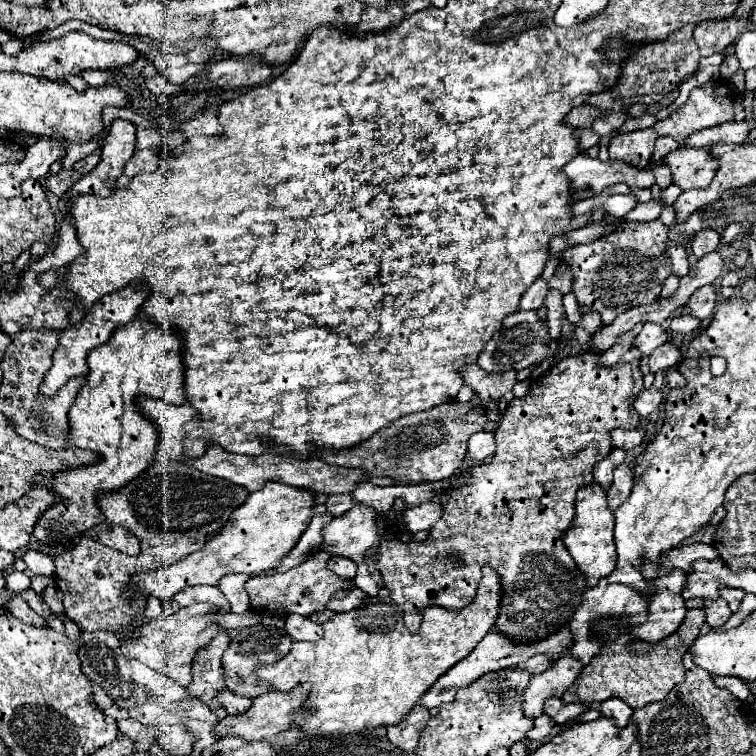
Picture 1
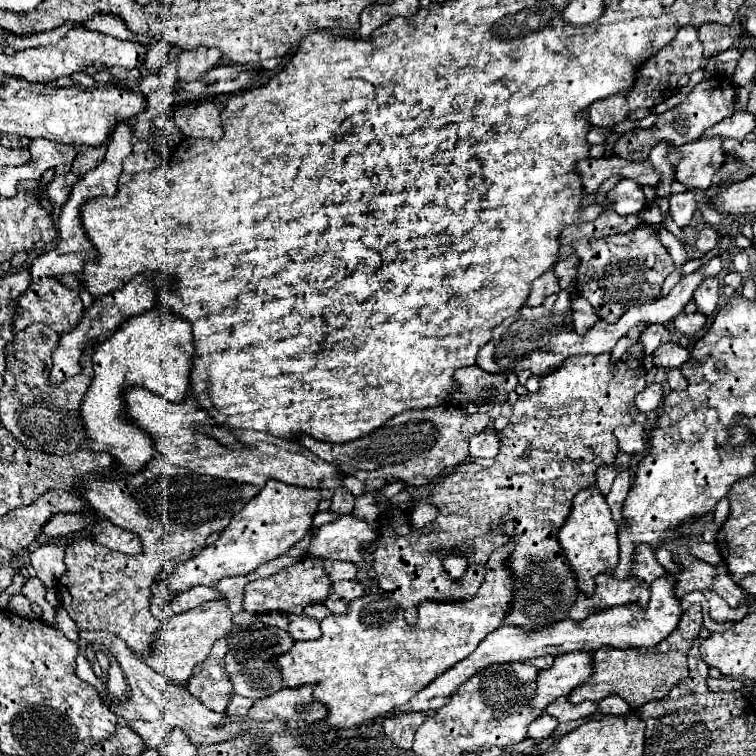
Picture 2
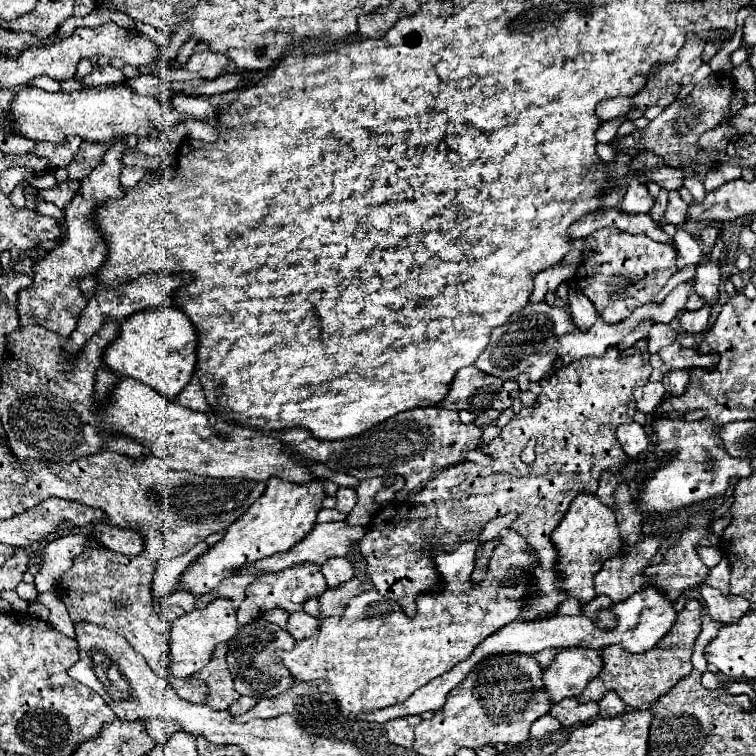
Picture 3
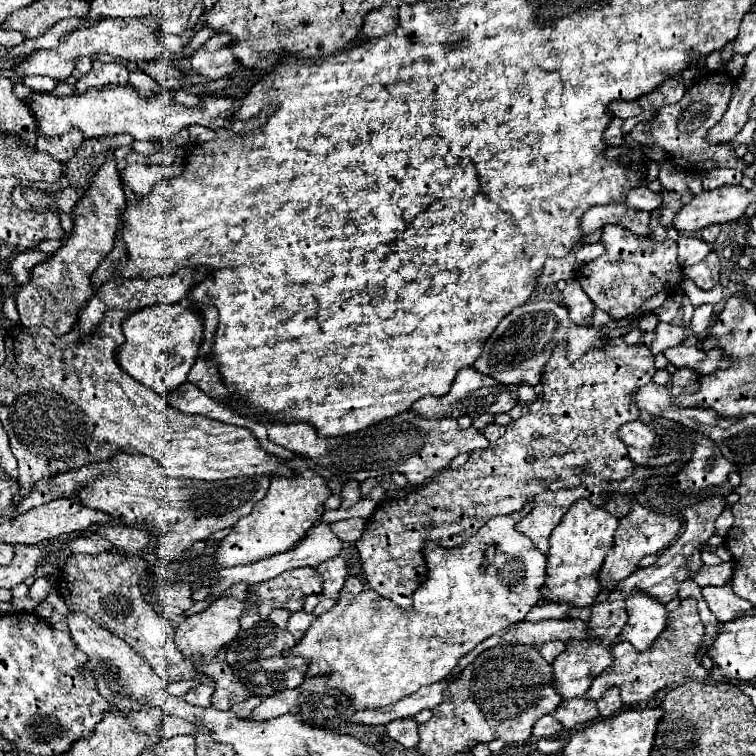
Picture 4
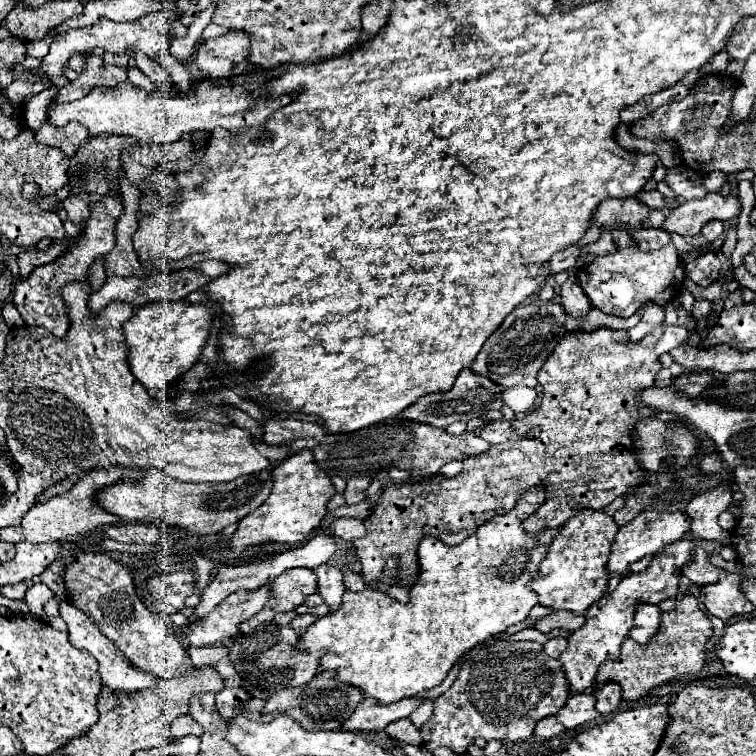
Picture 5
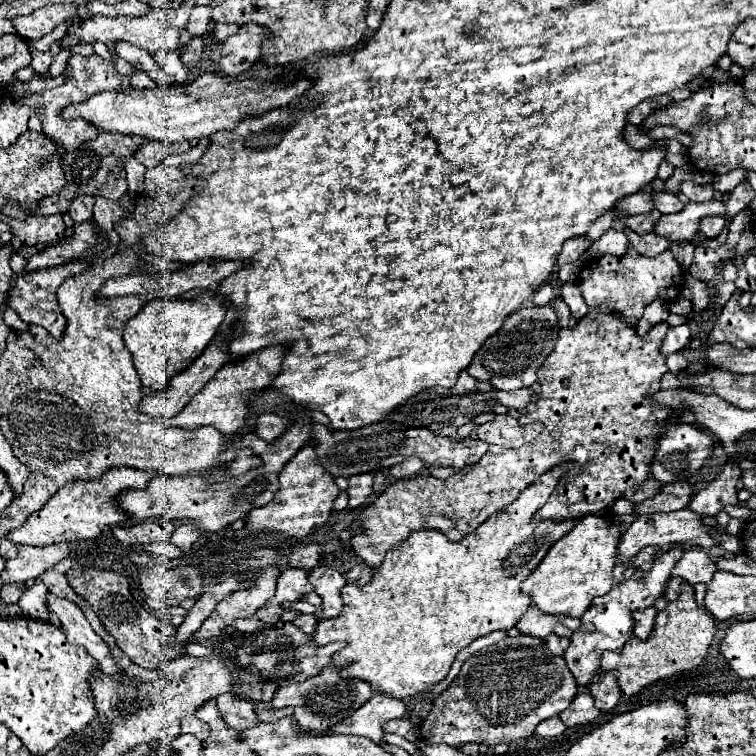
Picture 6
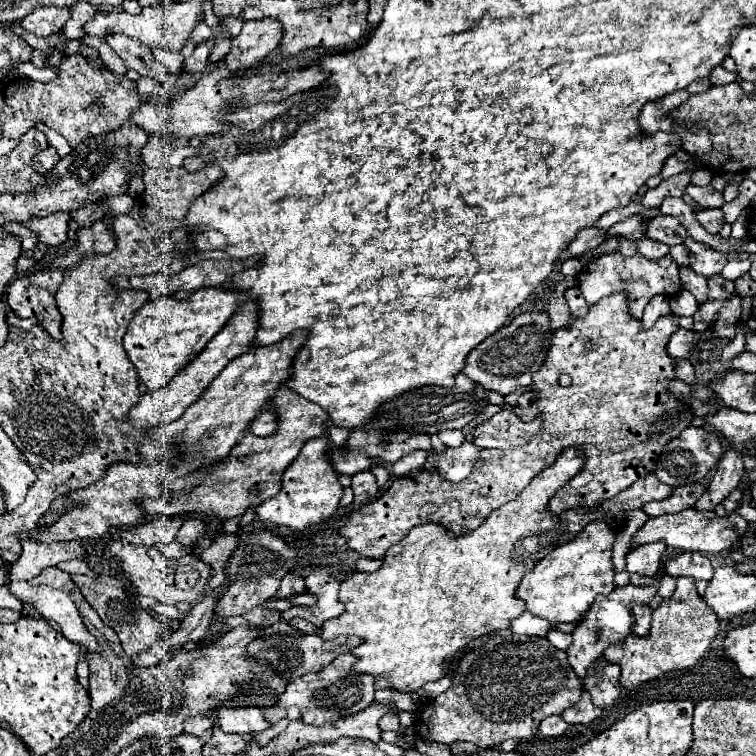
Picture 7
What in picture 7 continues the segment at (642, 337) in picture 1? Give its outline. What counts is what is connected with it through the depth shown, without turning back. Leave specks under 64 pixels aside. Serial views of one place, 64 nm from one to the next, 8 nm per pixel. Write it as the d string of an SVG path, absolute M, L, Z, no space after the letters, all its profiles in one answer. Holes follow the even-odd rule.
M684 328L674 332L670 342L668 342L668 354L672 358L690 360L692 352L694 352L694 332L692 330L684 330Z

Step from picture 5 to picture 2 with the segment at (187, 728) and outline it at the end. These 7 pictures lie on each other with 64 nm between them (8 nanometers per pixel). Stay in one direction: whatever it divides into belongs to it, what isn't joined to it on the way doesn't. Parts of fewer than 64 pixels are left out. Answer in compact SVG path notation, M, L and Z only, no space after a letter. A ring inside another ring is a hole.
M136 720L136 722L128 722L128 726L142 736L148 748L158 748L164 742L164 738L168 736L168 732L172 730L168 724L162 724L162 720L156 720L156 722Z

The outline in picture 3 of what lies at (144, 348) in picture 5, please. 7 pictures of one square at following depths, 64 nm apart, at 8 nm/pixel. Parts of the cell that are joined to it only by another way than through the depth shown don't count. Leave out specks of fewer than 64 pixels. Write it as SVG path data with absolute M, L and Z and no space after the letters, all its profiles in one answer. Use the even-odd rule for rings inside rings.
M162 306L148 308L124 318L120 328L120 340L114 340L106 348L106 370L98 372L96 376L96 396L100 396L98 402L108 398L110 388L118 382L120 376L130 376L142 384L148 384L150 388L156 388L164 398L176 400L178 392L190 382L196 368L198 336L192 320L188 320L188 316L176 306Z

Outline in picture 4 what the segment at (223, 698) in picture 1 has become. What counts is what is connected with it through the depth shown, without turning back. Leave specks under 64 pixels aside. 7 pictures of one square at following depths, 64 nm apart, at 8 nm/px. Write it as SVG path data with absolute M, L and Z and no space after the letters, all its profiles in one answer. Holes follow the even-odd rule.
M250 696L244 702L240 702L240 704L234 704L232 706L232 710L238 714L238 716L242 716L242 718L250 718L252 711L254 708L258 707L261 704L261 699L257 696Z

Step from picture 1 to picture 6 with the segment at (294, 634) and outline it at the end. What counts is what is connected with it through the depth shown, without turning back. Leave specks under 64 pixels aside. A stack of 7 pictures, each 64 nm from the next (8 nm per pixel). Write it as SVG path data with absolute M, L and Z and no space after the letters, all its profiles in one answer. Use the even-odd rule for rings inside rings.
M302 614L302 616L298 616L292 624L294 624L294 626L298 626L300 630L304 630L306 634L312 634L312 632L316 630L318 620L316 620L314 616L310 616L310 614Z

